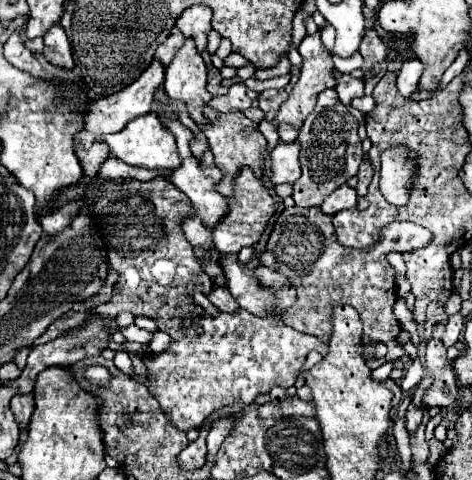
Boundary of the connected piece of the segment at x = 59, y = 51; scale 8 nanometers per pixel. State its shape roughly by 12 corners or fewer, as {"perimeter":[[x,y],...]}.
{"perimeter":[[54,26],[44,38],[44,58],[72,70],[72,48],[66,32]]}

